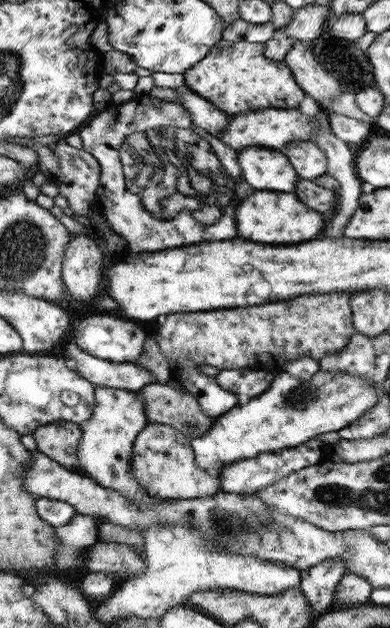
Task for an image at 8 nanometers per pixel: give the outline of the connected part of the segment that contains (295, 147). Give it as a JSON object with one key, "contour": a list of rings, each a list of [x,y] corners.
{"contour":[[[311,140],[292,142],[290,146],[286,146],[286,150],[282,150],[282,154],[286,154],[286,158],[290,158],[294,166],[298,166],[298,174],[302,174],[302,178],[306,180],[312,180],[326,172],[326,156]]]}

